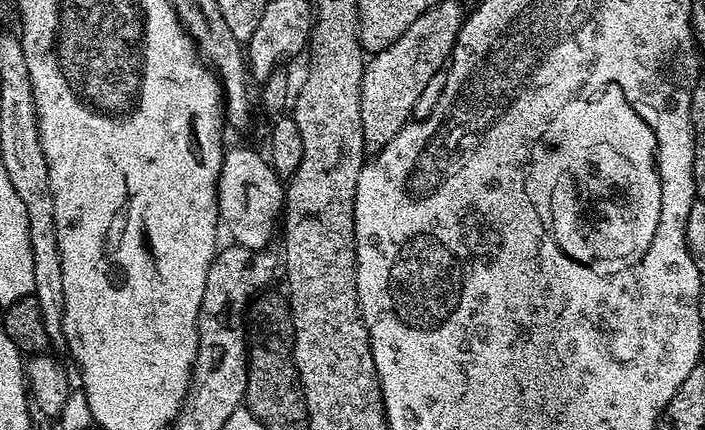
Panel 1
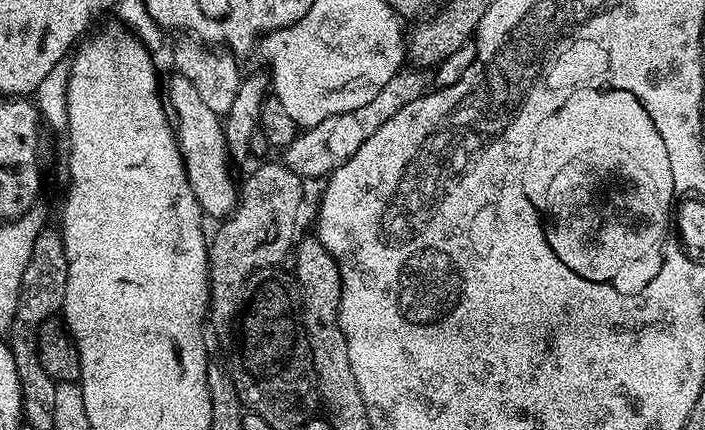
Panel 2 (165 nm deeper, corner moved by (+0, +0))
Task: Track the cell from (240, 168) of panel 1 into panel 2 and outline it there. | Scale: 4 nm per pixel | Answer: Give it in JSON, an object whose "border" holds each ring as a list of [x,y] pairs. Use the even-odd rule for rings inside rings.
{"border":[[[172,74],[168,84],[166,80],[166,104],[174,117],[176,145],[180,147],[180,153],[184,159],[186,178],[190,182],[190,188],[194,190],[194,198],[198,198],[198,206],[201,212],[208,218],[212,218],[212,216],[227,217],[236,206],[238,184],[237,181],[232,181],[232,172],[228,169],[230,157],[228,147],[225,146],[224,126],[221,117],[216,116],[214,110],[210,110],[203,104],[202,98],[198,95],[198,90],[194,90],[194,86],[190,86],[190,78],[179,74]]]}

